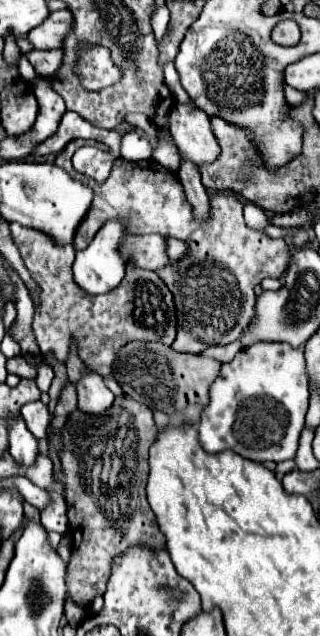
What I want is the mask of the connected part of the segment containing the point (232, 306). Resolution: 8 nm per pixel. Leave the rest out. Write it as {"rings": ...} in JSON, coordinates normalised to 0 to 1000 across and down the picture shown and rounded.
{"rings":[[[359,250],[341,278],[322,288],[297,288],[291,297],[297,297],[297,313],[291,313],[278,335],[259,344],[259,354],[247,354],[234,366],[234,376],[228,376],[234,392],[272,388],[284,376],[297,373],[297,366],[341,344],[378,344],[391,351],[391,360],[422,369],[428,366],[497,366],[497,369],[547,373],[584,382],[591,392],[559,410],[541,410],[522,420],[503,420],[484,426],[509,439],[509,445],[522,445],[528,458],[541,461],[547,486],[559,492],[553,530],[534,542],[547,552],[634,555],[653,542],[709,542],[709,539],[741,536],[759,527],[797,489],[797,448],[809,448],[828,436],[872,439],[897,423],[897,404],[903,404],[897,382],[884,376],[847,376],[822,363],[797,363],[772,357],[759,344],[759,322],[747,319],[734,307],[659,303],[659,341],[647,347],[616,347],[559,278],[497,263],[497,256],[484,256],[478,250],[428,253],[428,256]]]}

